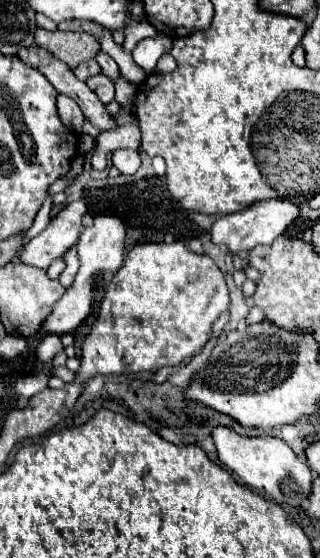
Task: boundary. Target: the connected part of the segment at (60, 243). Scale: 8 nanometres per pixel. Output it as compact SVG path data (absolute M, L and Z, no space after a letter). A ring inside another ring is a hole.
M76 200L70 202L66 208L62 208L48 224L46 230L42 230L38 236L34 236L22 250L22 262L24 264L32 264L38 268L47 269L56 258L62 258L78 240L80 232L82 232L82 218L86 214L86 202L84 200Z

